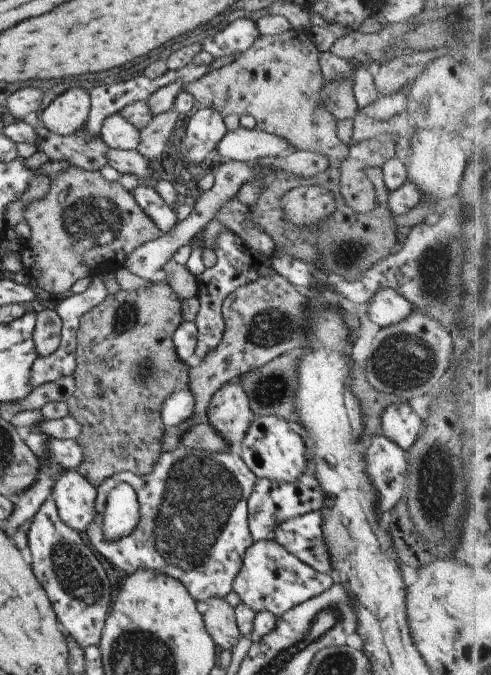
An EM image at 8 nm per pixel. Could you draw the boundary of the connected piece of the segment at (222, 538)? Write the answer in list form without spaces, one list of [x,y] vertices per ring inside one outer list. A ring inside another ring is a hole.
[[[180,444],[176,450],[163,452],[152,466],[152,472],[148,474],[121,471],[108,476],[97,487],[97,496],[94,500],[96,516],[84,532],[87,532],[90,544],[94,545],[108,562],[126,572],[127,575],[134,574],[140,568],[156,570],[182,582],[195,601],[206,602],[216,596],[226,599],[228,593],[233,590],[234,580],[242,568],[244,552],[255,542],[248,530],[247,503],[254,492],[257,480],[242,461],[241,456],[234,454],[232,450],[207,452]],[[120,482],[126,482],[134,488],[141,519],[128,536],[116,542],[108,542],[102,532],[102,512],[106,508],[108,492],[116,488]]]

